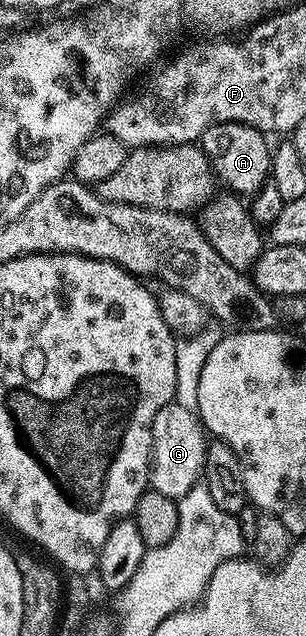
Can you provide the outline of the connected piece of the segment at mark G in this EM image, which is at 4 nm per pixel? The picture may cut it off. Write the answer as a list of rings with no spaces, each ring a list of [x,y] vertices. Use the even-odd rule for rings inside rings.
[[[176,403],[164,405],[155,415],[155,423],[151,427],[151,443],[153,455],[149,458],[149,485],[159,495],[179,499],[191,491],[203,477],[205,472],[205,447],[207,430],[194,410]]]

